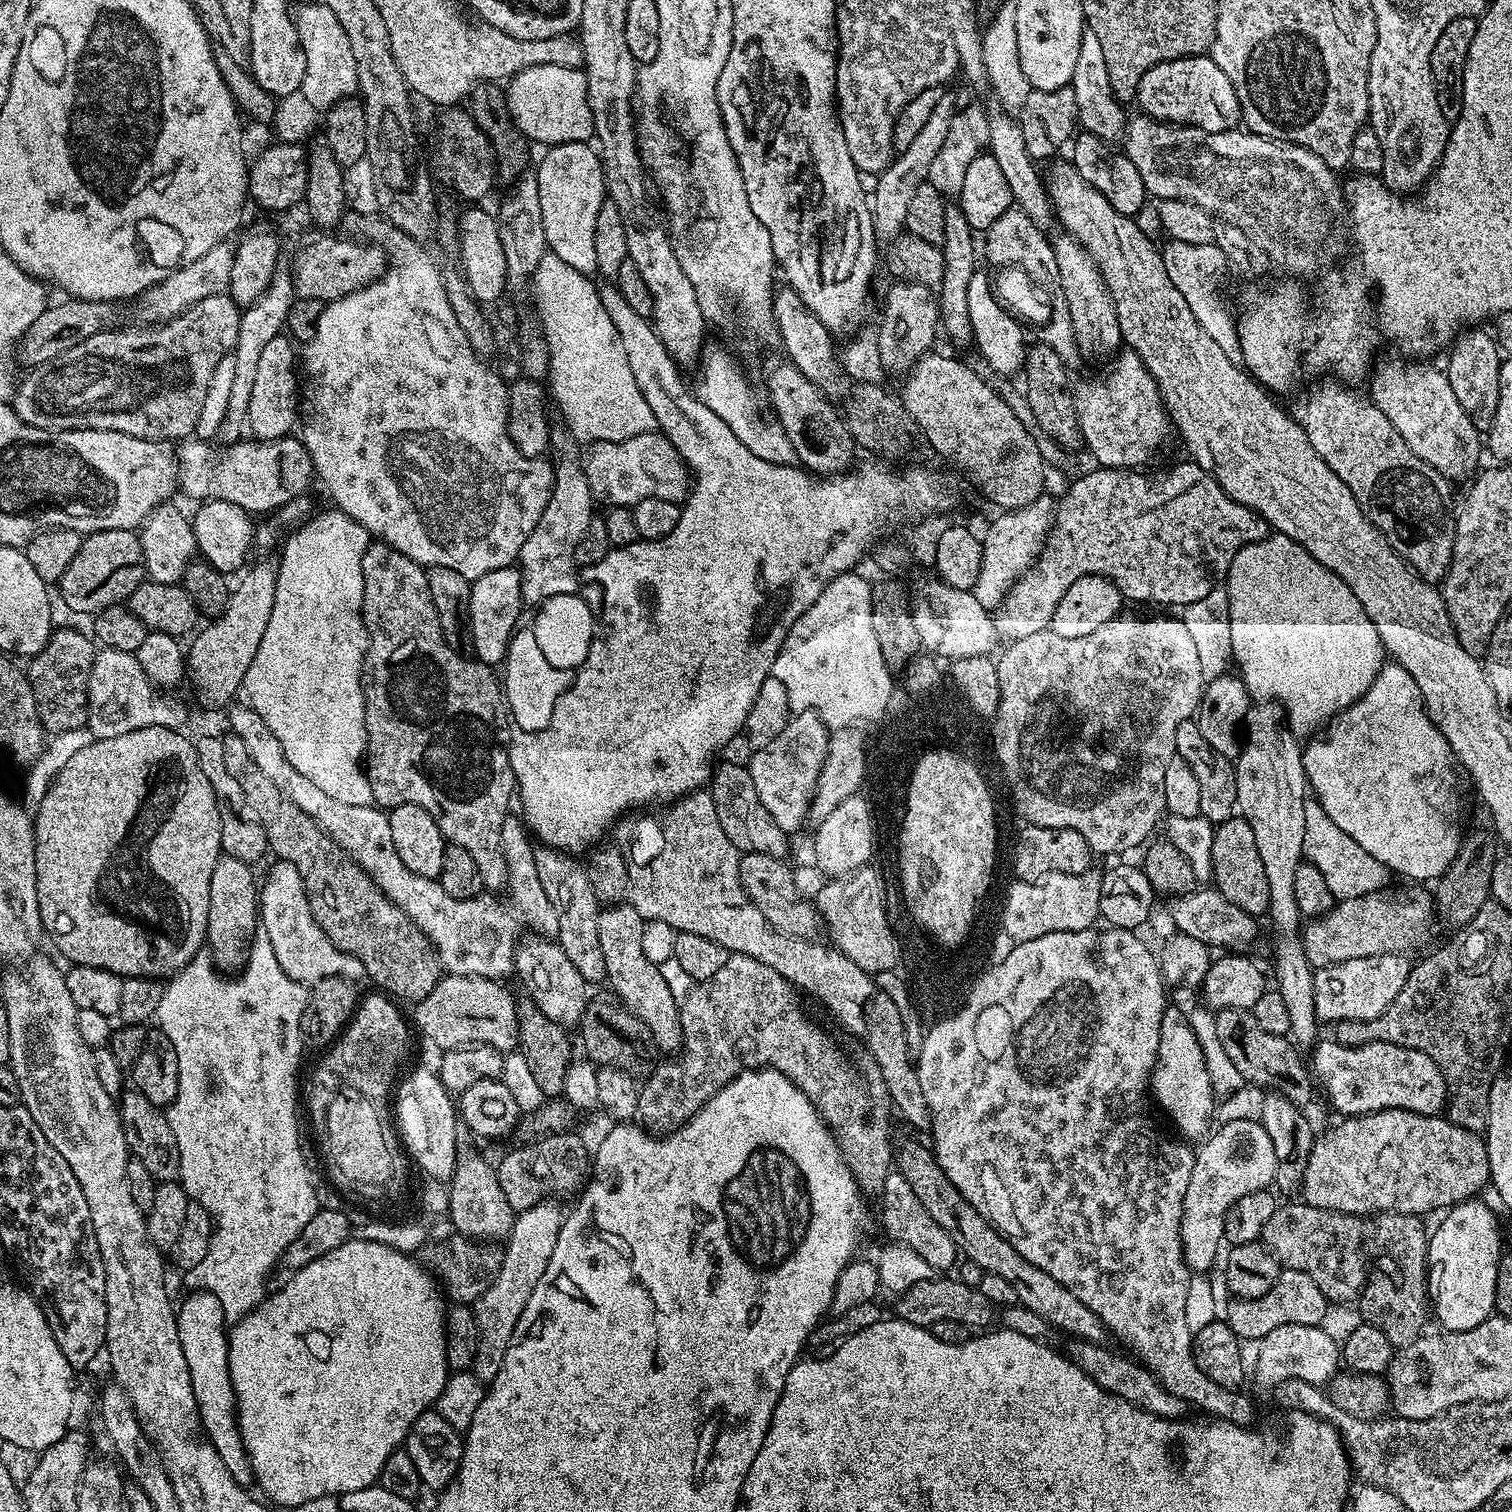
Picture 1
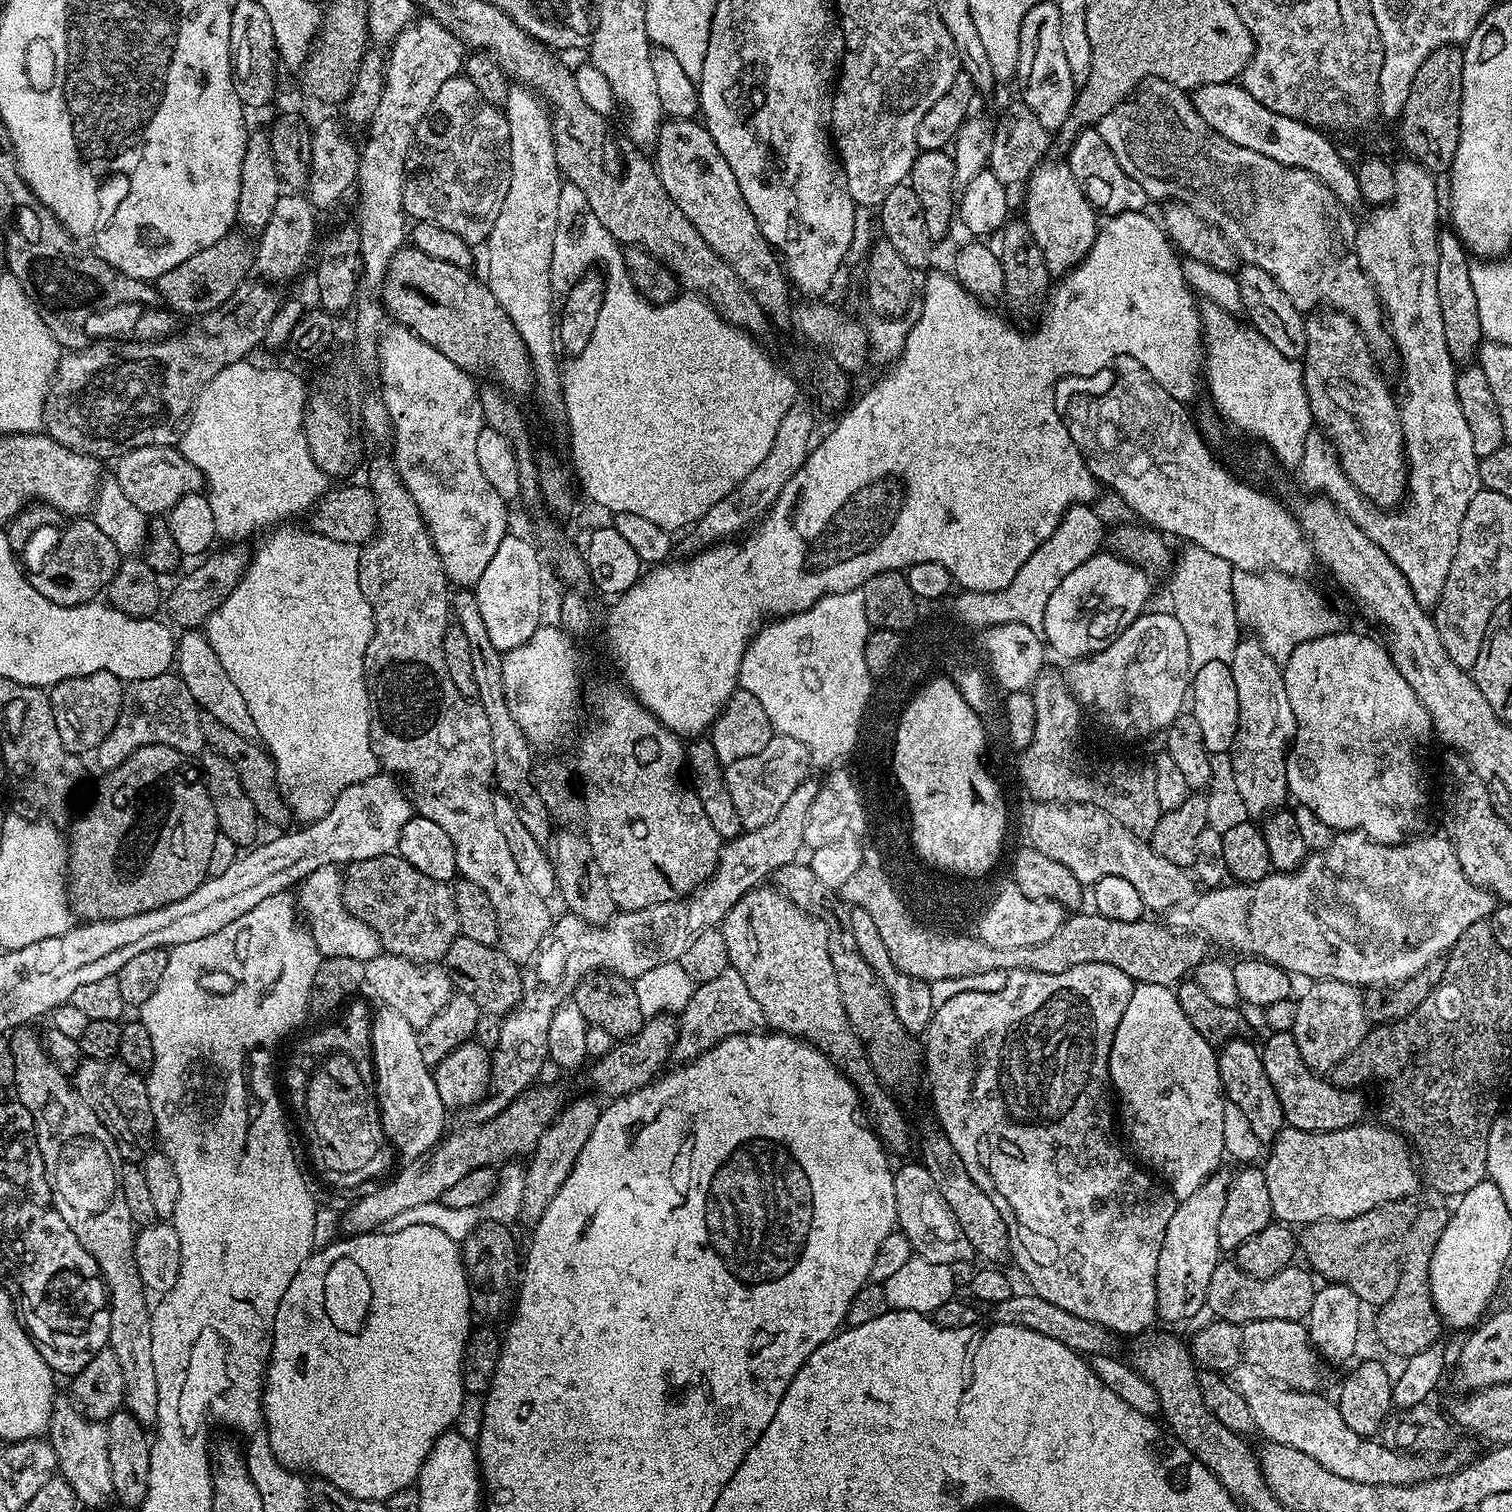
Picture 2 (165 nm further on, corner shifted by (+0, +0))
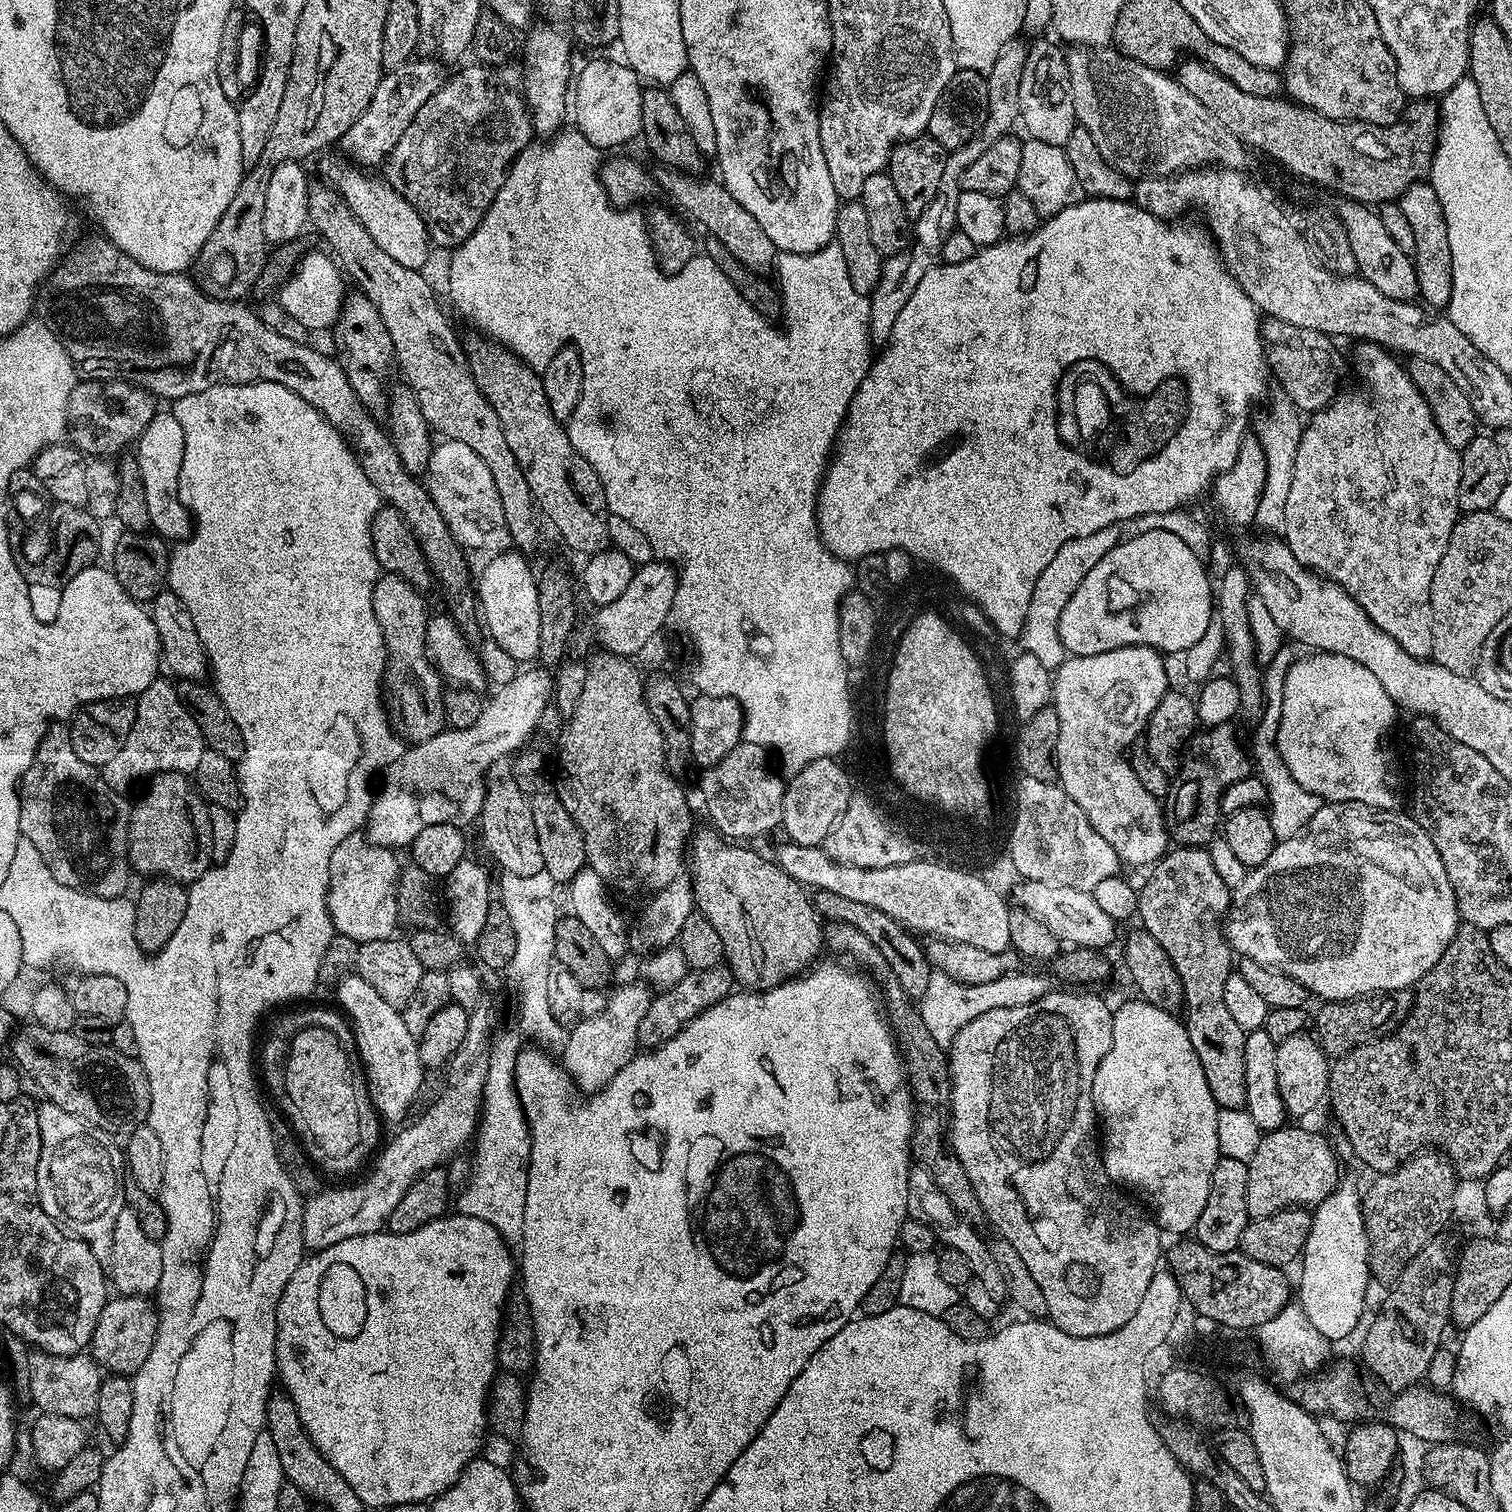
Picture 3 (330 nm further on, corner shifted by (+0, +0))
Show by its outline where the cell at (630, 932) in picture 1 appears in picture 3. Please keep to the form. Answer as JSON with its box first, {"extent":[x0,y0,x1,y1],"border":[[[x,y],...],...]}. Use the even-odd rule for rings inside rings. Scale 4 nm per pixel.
{"extent":[510,750,586,886],"border":[[[524,750],[515,757],[516,765],[510,771],[516,777],[518,786],[530,806],[534,818],[534,830],[538,834],[538,846],[542,846],[544,871],[560,886],[567,885],[586,866],[584,859],[584,835],[578,830],[578,822],[570,818],[570,810],[558,798],[556,785],[551,779],[543,776],[544,756],[540,752]]]}

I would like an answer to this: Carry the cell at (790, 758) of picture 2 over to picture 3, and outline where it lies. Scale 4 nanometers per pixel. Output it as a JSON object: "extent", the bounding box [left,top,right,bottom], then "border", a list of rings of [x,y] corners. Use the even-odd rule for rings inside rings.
{"extent":[700,742,786,842],"border":[[[742,742],[722,758],[713,768],[703,769],[704,777],[700,780],[700,792],[704,795],[704,808],[708,811],[711,827],[715,828],[721,836],[732,842],[752,842],[755,836],[764,836],[781,827],[782,798],[786,787],[785,781],[779,780],[772,773],[768,765],[769,749],[763,748],[760,744]]]}

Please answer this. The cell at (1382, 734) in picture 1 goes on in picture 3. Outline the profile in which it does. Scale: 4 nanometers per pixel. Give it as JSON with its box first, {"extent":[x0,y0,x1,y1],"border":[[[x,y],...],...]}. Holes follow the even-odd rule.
{"extent":[1275,651,1400,810],"border":[[[1313,651],[1308,656],[1296,658],[1286,674],[1284,701],[1281,704],[1280,720],[1275,725],[1276,738],[1275,746],[1278,754],[1282,756],[1282,761],[1290,768],[1294,778],[1308,790],[1311,794],[1320,797],[1324,802],[1358,802],[1359,804],[1369,804],[1372,808],[1381,810],[1392,810],[1397,807],[1396,791],[1400,788],[1400,776],[1396,773],[1396,760],[1392,757],[1392,752],[1388,749],[1388,735],[1392,732],[1392,727],[1396,724],[1396,712],[1398,705],[1396,701],[1386,694],[1382,682],[1374,678],[1374,674],[1362,666],[1362,662],[1354,662],[1354,658],[1346,658],[1346,654],[1337,652]]]}

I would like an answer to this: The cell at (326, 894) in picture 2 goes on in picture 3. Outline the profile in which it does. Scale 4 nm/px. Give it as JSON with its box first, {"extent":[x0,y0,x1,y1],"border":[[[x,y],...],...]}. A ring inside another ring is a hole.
{"extent":[328,831,402,944],"border":[[[363,831],[349,833],[334,858],[330,858],[328,883],[328,913],[337,933],[356,940],[357,944],[390,940],[397,935],[396,924],[401,923],[400,907],[396,905],[396,883],[400,881],[402,863],[395,851],[373,844]]]}

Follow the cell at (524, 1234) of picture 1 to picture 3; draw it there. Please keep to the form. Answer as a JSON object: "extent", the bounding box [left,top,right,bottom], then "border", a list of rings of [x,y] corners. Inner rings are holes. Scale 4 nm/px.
{"extent":[562,984,654,1093],"border":[[[624,984],[621,988],[608,992],[608,1001],[602,1014],[594,1018],[581,1018],[571,1025],[567,1040],[562,1049],[564,1069],[576,1081],[581,1093],[599,1092],[632,1060],[638,1052],[638,1026],[646,1018],[646,1010],[653,1000],[654,992],[648,984]]]}

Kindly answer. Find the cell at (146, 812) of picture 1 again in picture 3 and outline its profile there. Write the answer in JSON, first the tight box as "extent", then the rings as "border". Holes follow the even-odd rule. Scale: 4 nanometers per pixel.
{"extent":[128,772,213,886],"border":[[[160,772],[157,776],[151,777],[147,781],[144,793],[140,796],[137,804],[133,803],[130,808],[130,823],[128,825],[128,862],[133,873],[141,872],[144,878],[163,878],[166,880],[175,880],[185,886],[197,880],[202,874],[206,874],[209,868],[213,867],[212,858],[212,839],[210,838],[210,814],[208,813],[208,804],[199,791],[194,787],[193,781],[183,772]]]}

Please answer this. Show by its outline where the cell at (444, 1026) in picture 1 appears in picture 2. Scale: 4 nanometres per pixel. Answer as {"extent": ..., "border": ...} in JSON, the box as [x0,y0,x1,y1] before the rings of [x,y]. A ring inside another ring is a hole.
{"extent":[365,951,454,1030],"border":[[[381,951],[379,956],[365,963],[365,980],[367,990],[373,992],[383,1007],[398,1010],[410,1026],[417,1030],[426,1026],[442,1006],[454,995],[454,985],[448,972],[439,963],[416,964],[406,958],[398,958],[394,954]]]}

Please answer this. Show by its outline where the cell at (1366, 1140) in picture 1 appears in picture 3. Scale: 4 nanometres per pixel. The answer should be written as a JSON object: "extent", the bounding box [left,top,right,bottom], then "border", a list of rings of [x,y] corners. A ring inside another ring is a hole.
{"extent":[1246,1126,1338,1220],"border":[[[1285,1126],[1263,1133],[1258,1150],[1254,1150],[1247,1165],[1246,1206],[1249,1217],[1254,1220],[1266,1218],[1284,1208],[1321,1204],[1338,1183],[1336,1152],[1331,1142],[1308,1128]]]}

